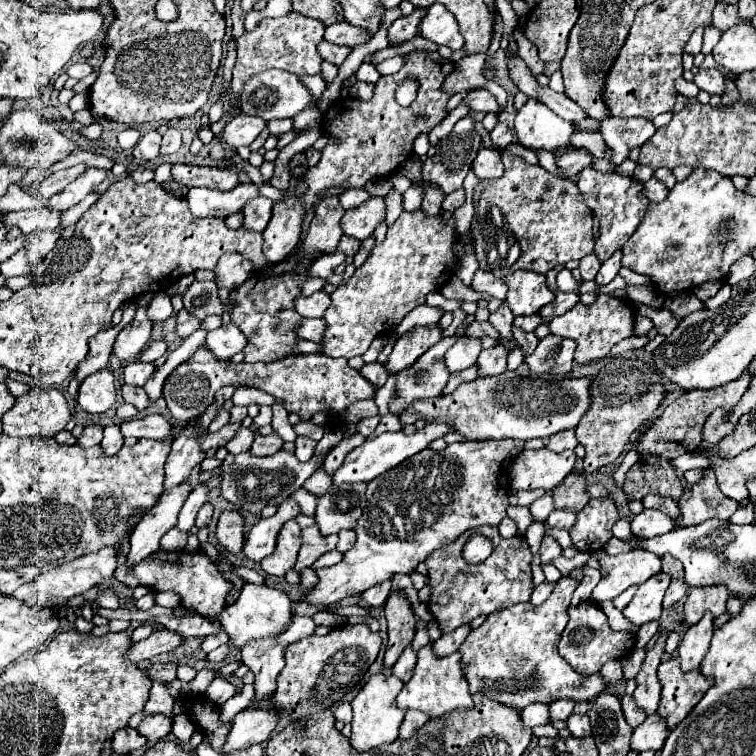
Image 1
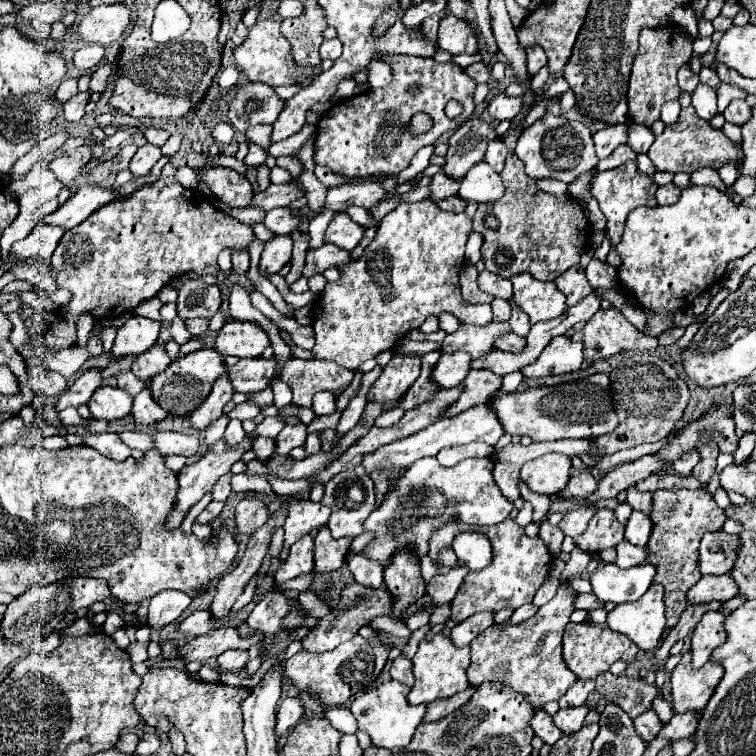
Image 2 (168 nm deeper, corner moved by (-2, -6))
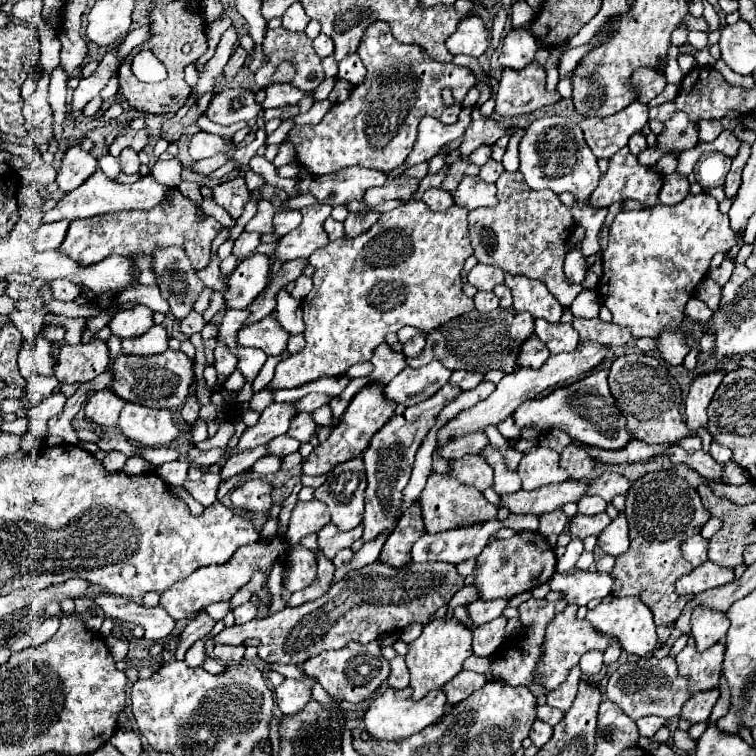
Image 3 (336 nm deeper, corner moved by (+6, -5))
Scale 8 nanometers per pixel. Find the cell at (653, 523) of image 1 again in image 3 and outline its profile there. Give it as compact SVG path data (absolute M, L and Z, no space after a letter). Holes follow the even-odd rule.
M620 513L608 527L606 531L602 531L598 535L598 547L616 557L616 555L622 555L628 551L630 547L630 539L628 539L628 521L624 517L624 513Z

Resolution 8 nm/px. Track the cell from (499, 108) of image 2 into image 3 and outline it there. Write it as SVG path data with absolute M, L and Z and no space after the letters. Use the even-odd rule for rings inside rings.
M532 61L520 71L502 71L496 93L496 113L502 117L518 117L554 105L560 99L556 91L546 91L546 71L538 61Z

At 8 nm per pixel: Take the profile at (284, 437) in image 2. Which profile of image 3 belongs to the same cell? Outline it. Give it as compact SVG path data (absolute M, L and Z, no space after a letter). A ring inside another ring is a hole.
M306 411L296 415L296 419L294 419L294 423L290 423L290 431L288 431L290 437L294 437L302 443L310 441L314 433L316 433L316 421L314 421L312 413L306 413Z

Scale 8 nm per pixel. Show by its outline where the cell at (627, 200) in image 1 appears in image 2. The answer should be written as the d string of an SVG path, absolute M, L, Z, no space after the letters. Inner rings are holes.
M630 160L626 164L622 164L620 168L614 168L614 170L606 170L606 172L598 172L594 178L592 178L592 196L598 200L600 204L600 210L604 212L606 216L606 234L610 238L610 244L612 248L616 248L622 240L622 234L624 234L624 226L626 226L626 218L628 214L638 208L638 206L656 206L656 200L654 200L654 192L656 192L656 184L650 176L646 174L640 174L638 168L636 168L636 162Z

